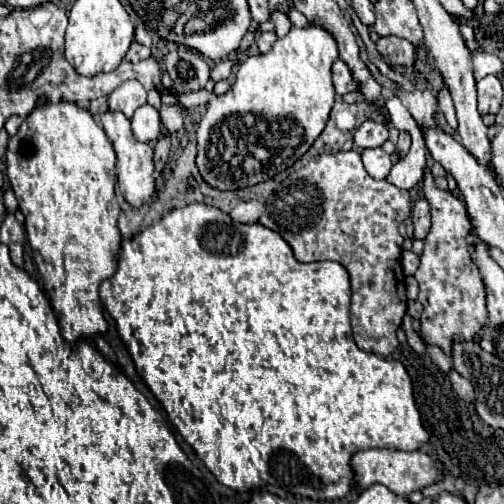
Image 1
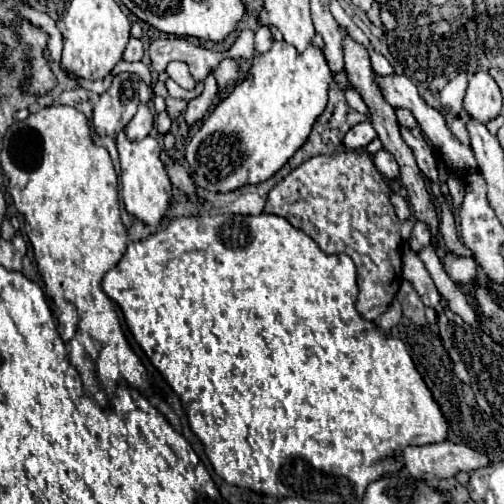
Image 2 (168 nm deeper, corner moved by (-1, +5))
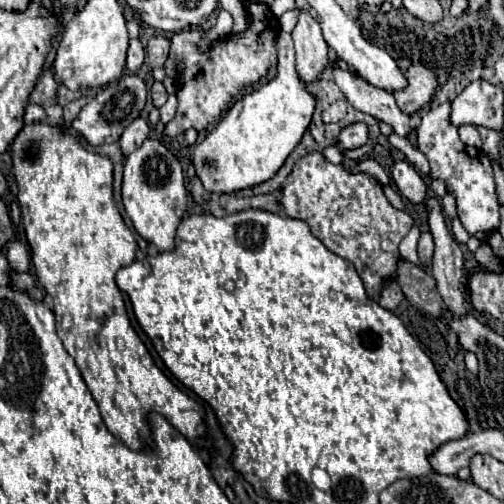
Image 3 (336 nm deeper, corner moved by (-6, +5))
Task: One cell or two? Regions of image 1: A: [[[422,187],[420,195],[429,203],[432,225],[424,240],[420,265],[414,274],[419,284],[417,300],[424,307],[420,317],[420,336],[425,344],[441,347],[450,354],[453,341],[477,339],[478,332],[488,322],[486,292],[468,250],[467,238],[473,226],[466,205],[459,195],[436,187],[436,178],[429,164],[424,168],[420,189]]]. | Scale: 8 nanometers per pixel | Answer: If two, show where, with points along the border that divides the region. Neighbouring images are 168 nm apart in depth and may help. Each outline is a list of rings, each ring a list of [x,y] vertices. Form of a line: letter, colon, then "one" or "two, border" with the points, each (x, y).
A: one

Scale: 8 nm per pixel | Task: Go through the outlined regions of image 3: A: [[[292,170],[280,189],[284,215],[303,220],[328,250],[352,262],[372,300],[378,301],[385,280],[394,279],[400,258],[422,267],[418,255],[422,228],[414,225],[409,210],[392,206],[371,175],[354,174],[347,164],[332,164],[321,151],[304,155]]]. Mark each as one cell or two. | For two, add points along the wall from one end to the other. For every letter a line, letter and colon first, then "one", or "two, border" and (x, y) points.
A: two, border (414, 225), (406, 232), (398, 244), (397, 249), (400, 257)

